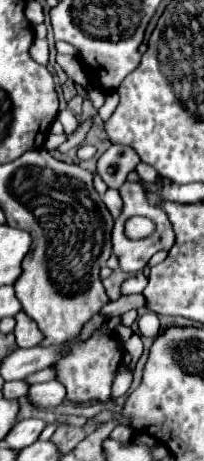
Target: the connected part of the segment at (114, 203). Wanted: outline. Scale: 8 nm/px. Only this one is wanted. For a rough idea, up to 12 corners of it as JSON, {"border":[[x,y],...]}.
{"border":[[111,190],[103,194],[103,202],[113,216],[121,212],[119,192]]}

